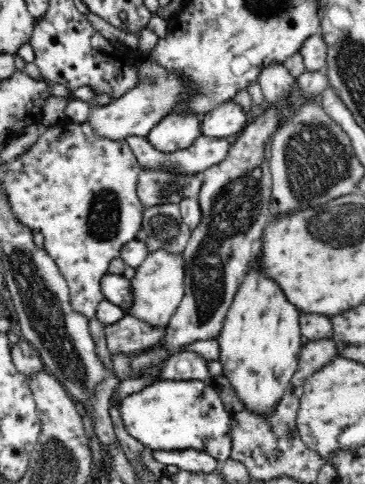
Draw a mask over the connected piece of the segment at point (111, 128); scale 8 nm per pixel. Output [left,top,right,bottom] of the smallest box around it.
[88,51,186,141]

